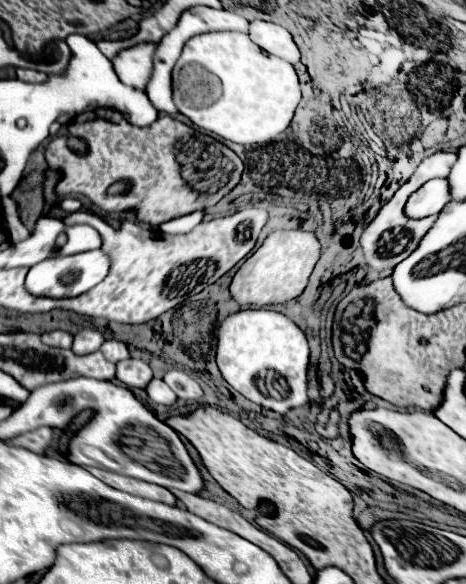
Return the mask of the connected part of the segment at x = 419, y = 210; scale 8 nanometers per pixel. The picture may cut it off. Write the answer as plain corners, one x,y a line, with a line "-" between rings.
444,178
430,180
428,184
422,184
406,202
404,214
412,220
420,220
426,216
434,216
440,212
440,208
448,202
448,184

